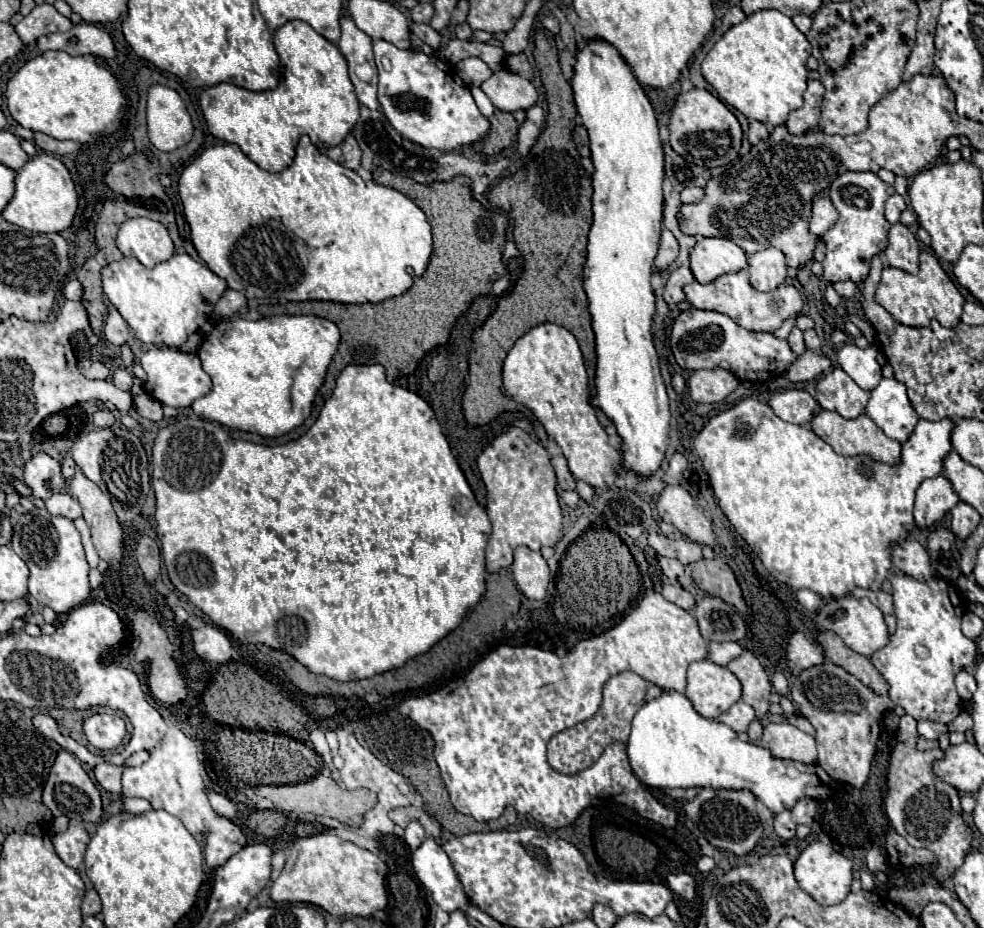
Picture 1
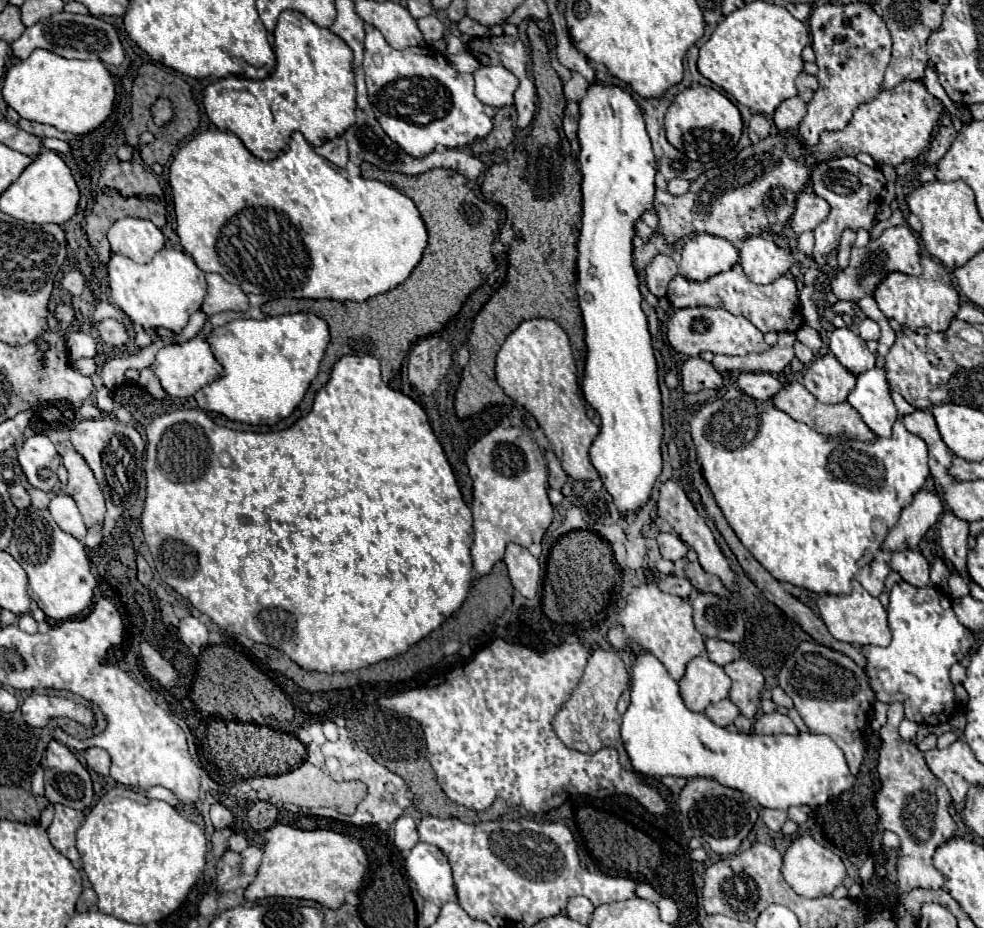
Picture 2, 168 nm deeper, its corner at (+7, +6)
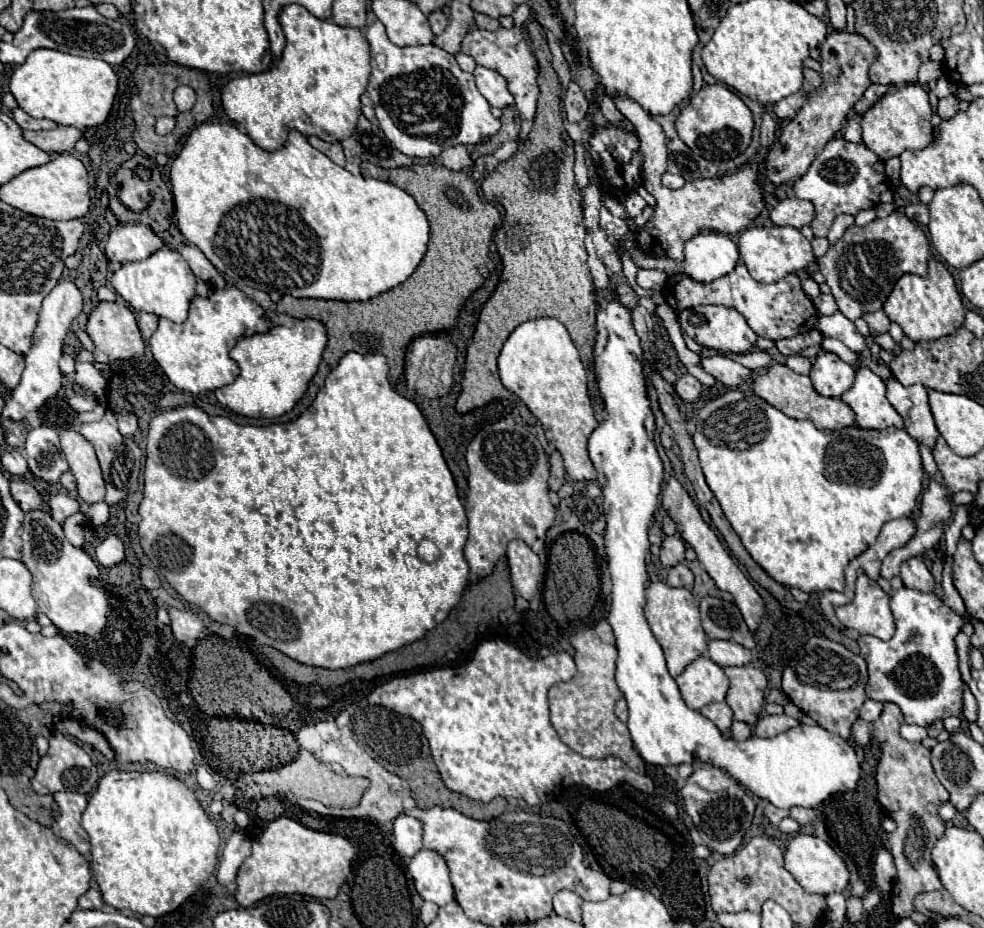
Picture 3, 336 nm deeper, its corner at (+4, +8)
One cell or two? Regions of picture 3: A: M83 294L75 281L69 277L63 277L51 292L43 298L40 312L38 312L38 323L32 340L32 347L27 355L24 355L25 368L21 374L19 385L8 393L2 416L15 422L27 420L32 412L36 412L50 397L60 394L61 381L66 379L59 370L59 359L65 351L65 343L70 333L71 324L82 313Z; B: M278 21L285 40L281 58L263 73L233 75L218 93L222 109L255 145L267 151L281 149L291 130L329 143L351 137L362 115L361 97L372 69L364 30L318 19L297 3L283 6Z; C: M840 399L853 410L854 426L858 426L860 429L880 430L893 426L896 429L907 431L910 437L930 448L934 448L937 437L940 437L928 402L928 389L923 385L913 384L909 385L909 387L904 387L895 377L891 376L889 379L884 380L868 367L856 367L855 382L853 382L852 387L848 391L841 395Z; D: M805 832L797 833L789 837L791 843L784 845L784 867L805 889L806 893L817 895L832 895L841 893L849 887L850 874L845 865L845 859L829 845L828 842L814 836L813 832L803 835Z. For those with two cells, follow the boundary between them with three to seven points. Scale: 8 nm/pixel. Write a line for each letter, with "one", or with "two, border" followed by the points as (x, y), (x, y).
A: one
B: one
C: two, border (885, 380), (886, 399), (902, 419), (904, 429)
D: one

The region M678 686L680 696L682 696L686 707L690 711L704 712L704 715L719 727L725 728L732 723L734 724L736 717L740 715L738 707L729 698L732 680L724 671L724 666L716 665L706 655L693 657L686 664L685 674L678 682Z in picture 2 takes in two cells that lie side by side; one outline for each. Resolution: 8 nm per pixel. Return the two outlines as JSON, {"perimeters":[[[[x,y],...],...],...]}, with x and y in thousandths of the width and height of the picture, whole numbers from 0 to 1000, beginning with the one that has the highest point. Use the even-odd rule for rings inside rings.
{"perimeters":[[[[716,706],[704,708],[697,716],[689,739],[697,762],[701,766],[714,767],[720,760],[741,752],[744,733],[736,718],[728,717]]],[[[742,752],[720,760],[714,767],[724,779],[736,784],[744,781],[744,779],[746,780],[748,773],[752,770],[750,762]]]]}

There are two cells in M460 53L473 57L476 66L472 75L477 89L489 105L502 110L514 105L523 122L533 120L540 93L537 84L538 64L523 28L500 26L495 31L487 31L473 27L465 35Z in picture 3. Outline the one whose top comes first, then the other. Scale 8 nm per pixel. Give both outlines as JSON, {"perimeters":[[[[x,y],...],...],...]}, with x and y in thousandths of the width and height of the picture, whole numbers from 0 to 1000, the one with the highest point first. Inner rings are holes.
{"perimeters":[[[[508,28],[503,33],[495,33],[481,29],[473,38],[467,57],[481,61],[484,70],[490,70],[508,79],[509,83],[515,87],[517,100],[520,100],[522,106],[522,115],[526,117],[529,129],[532,131],[542,129],[549,100],[546,91],[547,69],[532,30]]],[[[484,70],[480,81],[485,96],[495,107],[497,113],[510,119],[522,113],[522,106],[520,100],[517,100],[515,87],[508,79],[490,70]]]]}

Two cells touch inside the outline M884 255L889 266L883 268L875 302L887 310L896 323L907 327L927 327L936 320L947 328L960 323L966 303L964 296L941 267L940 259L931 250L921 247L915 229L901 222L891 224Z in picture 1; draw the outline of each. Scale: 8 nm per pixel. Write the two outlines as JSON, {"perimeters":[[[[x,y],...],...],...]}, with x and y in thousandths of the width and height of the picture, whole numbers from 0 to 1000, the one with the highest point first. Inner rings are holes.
{"perimeters":[[[[916,239],[905,241],[902,264],[898,270],[903,282],[902,288],[917,290],[925,296],[930,296],[934,292],[933,277],[936,267],[930,247],[921,245]]],[[[936,267],[933,278],[934,292],[930,296],[908,288],[897,289],[895,303],[889,314],[889,325],[901,334],[911,348],[922,352],[942,352],[949,345],[962,353],[972,352],[982,327],[980,319],[946,269]]]]}

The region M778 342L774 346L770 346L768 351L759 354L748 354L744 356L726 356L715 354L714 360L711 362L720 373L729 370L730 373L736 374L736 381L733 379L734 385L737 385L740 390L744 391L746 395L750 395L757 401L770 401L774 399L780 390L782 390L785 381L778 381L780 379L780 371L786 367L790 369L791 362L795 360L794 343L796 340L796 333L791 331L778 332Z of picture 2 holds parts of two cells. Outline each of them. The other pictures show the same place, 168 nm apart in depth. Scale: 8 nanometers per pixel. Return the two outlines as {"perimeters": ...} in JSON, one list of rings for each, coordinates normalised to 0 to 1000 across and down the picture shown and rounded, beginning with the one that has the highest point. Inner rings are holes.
{"perimeters":[[[[804,357],[791,358],[791,369],[783,373],[780,378],[756,384],[738,384],[727,381],[723,390],[732,402],[741,399],[744,403],[783,402],[793,405],[793,400],[803,398],[808,388],[807,370],[809,359]]],[[[752,402],[747,404],[746,415],[758,426],[769,432],[783,432],[795,420],[798,411],[791,411],[793,406],[783,402]]]]}

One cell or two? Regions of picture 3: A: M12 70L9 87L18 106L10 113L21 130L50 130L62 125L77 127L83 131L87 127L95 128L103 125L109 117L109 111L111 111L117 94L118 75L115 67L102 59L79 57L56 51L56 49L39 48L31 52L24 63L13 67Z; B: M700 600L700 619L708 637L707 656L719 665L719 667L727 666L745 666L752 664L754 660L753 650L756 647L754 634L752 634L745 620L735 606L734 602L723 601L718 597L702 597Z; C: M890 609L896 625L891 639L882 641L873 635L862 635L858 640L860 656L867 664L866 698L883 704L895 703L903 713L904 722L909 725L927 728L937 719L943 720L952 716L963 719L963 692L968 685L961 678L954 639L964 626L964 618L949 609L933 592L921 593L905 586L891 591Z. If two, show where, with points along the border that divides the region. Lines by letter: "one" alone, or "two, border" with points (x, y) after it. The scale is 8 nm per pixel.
A: two, border (18, 106), (31, 116), (49, 118), (57, 125)
B: two, border (708, 640), (733, 640), (743, 644), (752, 651)
C: one

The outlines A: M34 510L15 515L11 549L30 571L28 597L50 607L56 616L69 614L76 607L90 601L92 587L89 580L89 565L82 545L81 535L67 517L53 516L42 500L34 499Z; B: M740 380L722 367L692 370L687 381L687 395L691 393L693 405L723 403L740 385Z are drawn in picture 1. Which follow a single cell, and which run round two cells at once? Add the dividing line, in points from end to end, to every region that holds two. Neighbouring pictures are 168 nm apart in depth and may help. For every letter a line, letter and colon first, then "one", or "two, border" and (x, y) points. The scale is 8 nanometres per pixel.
A: one
B: one

